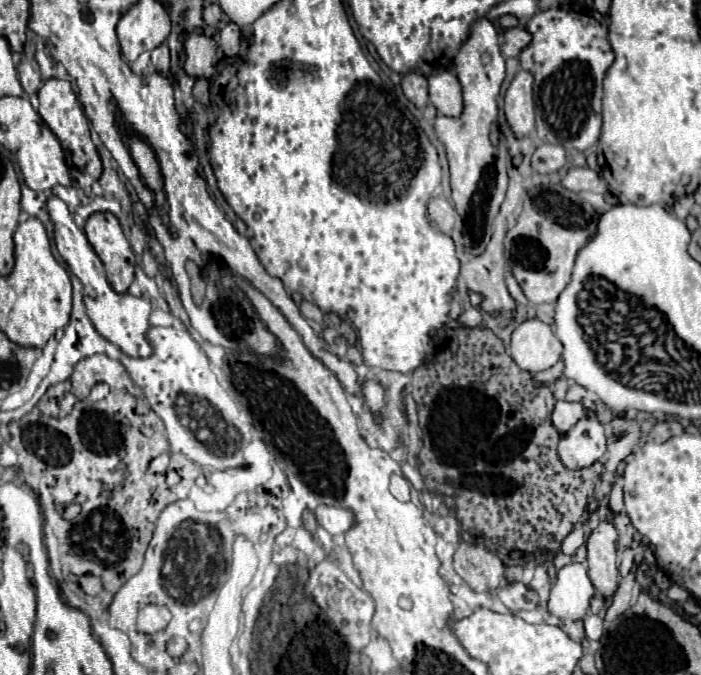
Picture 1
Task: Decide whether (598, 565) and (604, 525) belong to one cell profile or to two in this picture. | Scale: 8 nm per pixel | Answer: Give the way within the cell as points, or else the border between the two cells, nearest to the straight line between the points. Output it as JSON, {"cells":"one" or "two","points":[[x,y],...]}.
{"cells":"one","points":[[594,555],[603,535]]}

